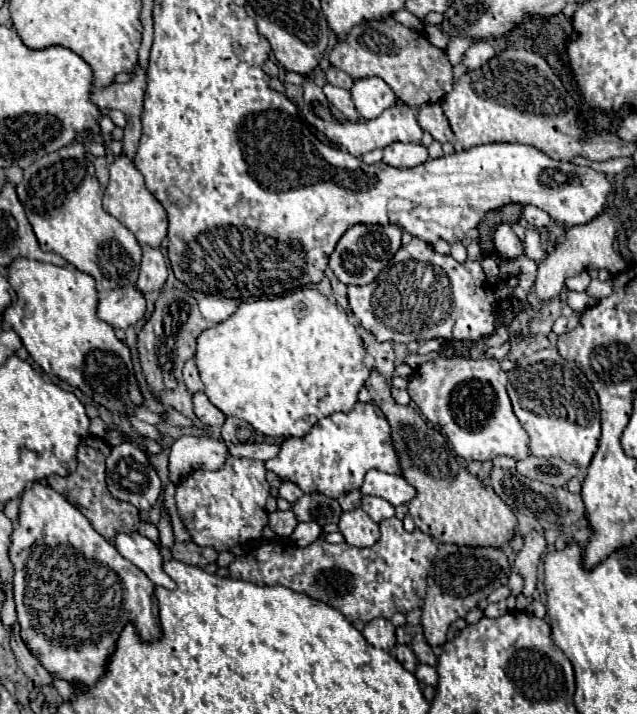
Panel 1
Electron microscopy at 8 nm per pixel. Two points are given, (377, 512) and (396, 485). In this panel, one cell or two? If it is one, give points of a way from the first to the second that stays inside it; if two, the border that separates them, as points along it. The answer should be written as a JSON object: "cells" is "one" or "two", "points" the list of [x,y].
{"cells":"two","points":[[362,494],[383,498],[383,500],[387,500],[387,502],[389,502],[391,506],[395,507]]}

